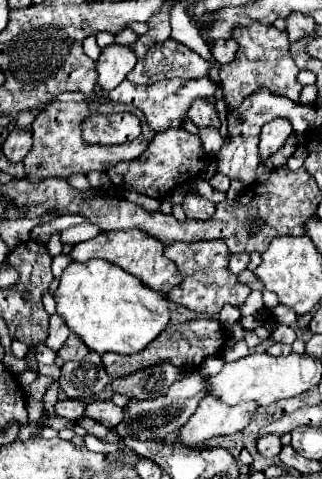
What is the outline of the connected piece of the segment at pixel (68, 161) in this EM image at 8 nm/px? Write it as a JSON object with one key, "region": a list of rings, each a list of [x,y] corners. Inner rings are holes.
{"region":[[[53,101],[47,105],[37,119],[33,121],[33,149],[27,153],[23,165],[25,165],[25,179],[31,183],[41,183],[49,177],[59,177],[59,179],[69,179],[71,175],[83,173],[87,175],[89,171],[107,171],[113,165],[117,165],[119,161],[131,161],[137,159],[149,145],[149,141],[153,139],[155,131],[149,127],[149,123],[145,121],[143,113],[137,107],[125,105],[125,103],[105,103],[105,113],[111,111],[131,111],[141,119],[141,127],[143,133],[139,135],[139,139],[133,139],[131,143],[125,145],[113,145],[113,147],[101,147],[101,145],[85,145],[81,139],[81,121],[91,115],[91,113],[99,113],[99,103],[65,103],[61,101]],[[39,159],[41,165],[45,169],[39,169]]]}

